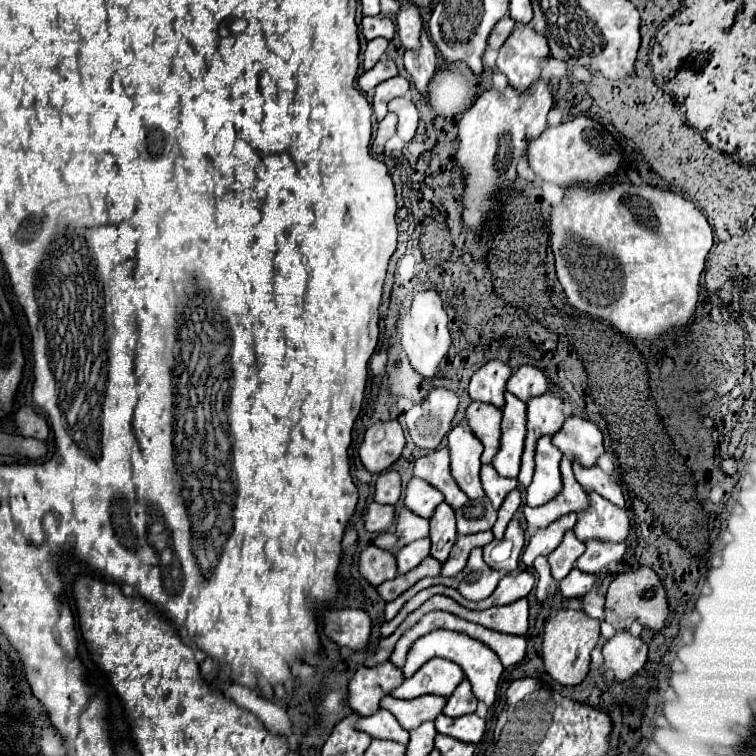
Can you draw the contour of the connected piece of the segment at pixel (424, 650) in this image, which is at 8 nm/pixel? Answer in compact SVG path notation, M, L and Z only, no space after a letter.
M455 631L427 633L425 637L419 637L413 643L413 647L407 655L407 663L403 665L405 677L411 677L423 663L427 663L427 659L435 659L435 657L443 657L443 659L449 659L449 661L457 663L463 669L465 677L471 681L475 697L479 701L483 701L487 707L491 707L495 703L497 685L499 685L499 679L501 679L501 673L503 673L503 665L499 663L499 657L495 655L495 651L491 651L491 647L487 647L485 643L479 643L477 639L471 639L469 635L455 633Z

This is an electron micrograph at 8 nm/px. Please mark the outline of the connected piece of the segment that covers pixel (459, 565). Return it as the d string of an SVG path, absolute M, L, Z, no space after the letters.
M483 531L483 533L475 533L475 535L465 535L465 537L457 537L449 559L443 563L441 575L445 577L453 577L455 573L459 573L469 559L471 549L475 547L485 547L487 543L493 541L493 533L491 531Z

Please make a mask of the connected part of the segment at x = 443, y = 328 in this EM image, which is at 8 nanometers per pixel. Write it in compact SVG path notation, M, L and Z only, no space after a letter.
M429 289L429 291L423 291L423 293L417 293L415 299L413 299L413 305L409 309L409 313L403 317L401 321L401 343L403 343L403 349L407 351L409 355L409 361L411 361L411 367L431 379L435 377L437 373L437 367L441 363L441 359L447 355L449 347L451 347L451 335L449 335L449 329L447 329L447 313L443 311L443 305L441 305L441 297L437 295L435 289Z

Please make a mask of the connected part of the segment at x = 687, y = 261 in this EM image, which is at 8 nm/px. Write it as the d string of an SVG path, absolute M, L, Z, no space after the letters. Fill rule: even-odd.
M607 181L599 189L573 187L565 193L563 203L553 207L553 213L551 213L551 247L553 247L553 255L555 255L557 279L565 289L569 305L573 305L583 315L589 315L589 317L599 319L599 321L607 321L608 324L611 323L611 327L617 329L619 333L633 335L633 337L639 337L643 341L655 341L667 331L677 331L677 329L685 327L689 323L689 319L695 315L697 295L699 295L699 277L701 277L703 267L705 267L705 255L713 247L713 231L711 231L711 225L707 223L707 219L703 217L703 213L695 207L695 203L677 195L677 193L671 193L671 191L665 191L665 189L659 189L659 187L649 187L649 185ZM591 265L603 265L603 271L591 271Z

